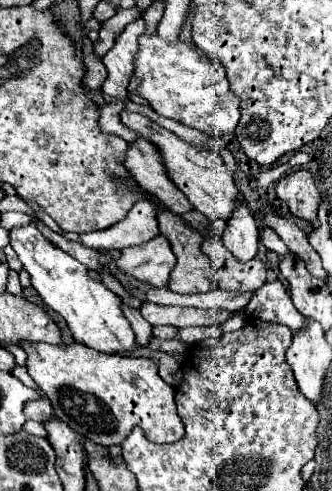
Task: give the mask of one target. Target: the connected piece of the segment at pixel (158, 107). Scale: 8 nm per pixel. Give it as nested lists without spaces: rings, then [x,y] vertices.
[[[158,34],[150,38],[138,38],[140,50],[136,58],[134,76],[140,78],[138,94],[164,118],[182,122],[184,126],[206,132],[208,136],[224,136],[236,130],[240,110],[236,96],[232,96],[224,66],[214,66],[210,60],[202,60],[184,42],[168,44]]]

